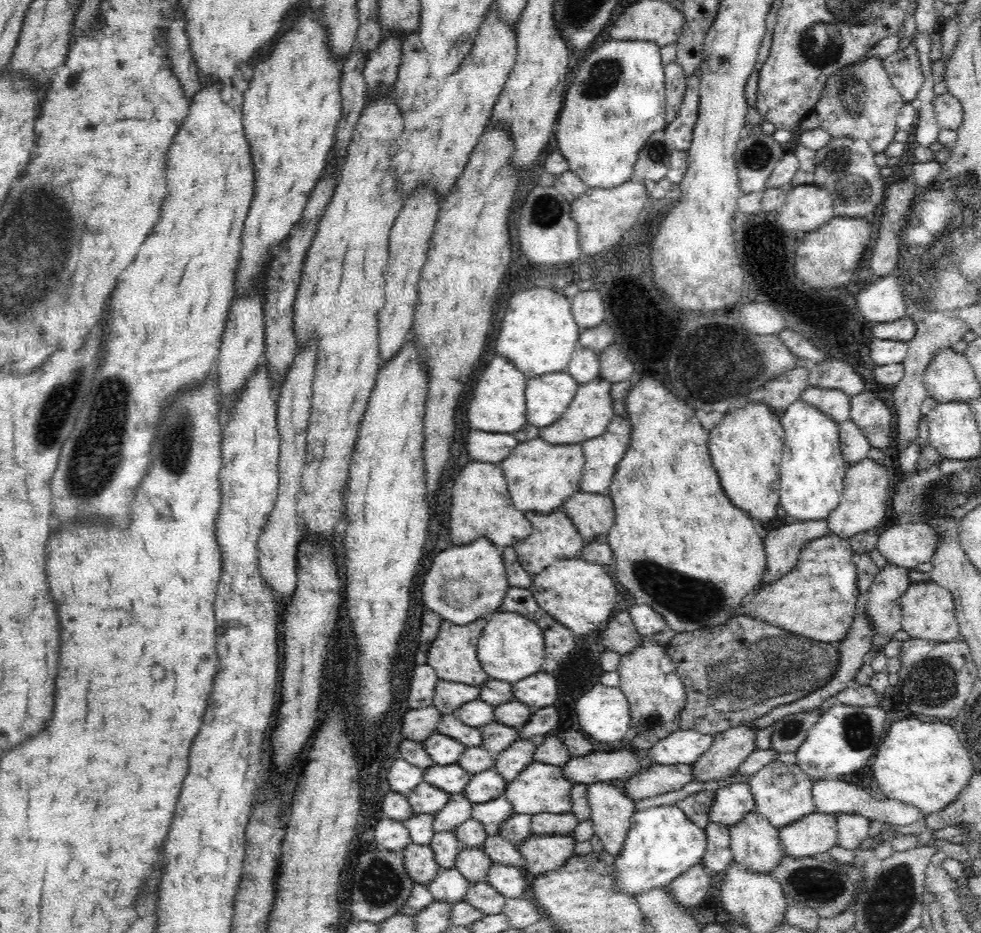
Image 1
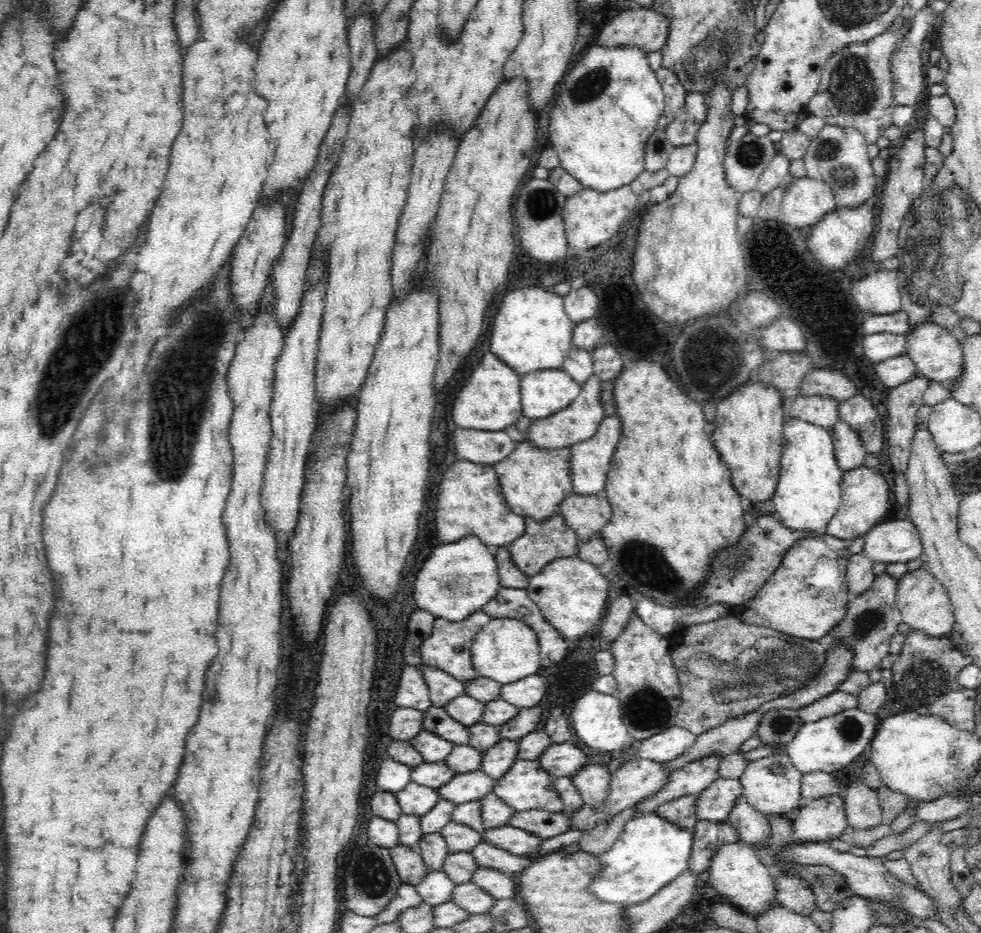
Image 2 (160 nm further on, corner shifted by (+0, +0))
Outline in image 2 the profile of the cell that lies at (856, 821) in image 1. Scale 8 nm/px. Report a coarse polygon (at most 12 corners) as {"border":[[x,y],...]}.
{"border":[[862,777],[844,789],[847,828],[882,823],[877,790]]}

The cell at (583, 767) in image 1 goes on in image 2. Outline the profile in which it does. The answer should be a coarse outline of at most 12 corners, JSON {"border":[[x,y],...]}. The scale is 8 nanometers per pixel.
{"border":[[553,743],[538,758],[551,776],[570,777],[594,763],[572,743]]}

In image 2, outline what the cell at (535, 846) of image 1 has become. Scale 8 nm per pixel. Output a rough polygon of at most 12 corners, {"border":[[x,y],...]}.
{"border":[[486,829],[482,841],[516,856],[544,855],[544,842],[526,830]]}

